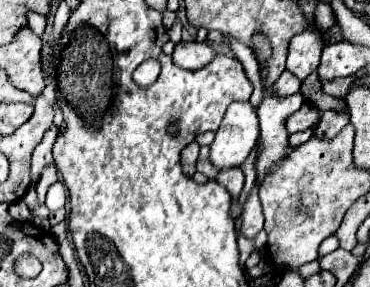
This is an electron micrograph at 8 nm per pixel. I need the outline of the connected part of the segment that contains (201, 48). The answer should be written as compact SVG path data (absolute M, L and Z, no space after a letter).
M182 41L176 45L172 59L178 67L196 71L208 65L216 55L218 53L210 41Z

